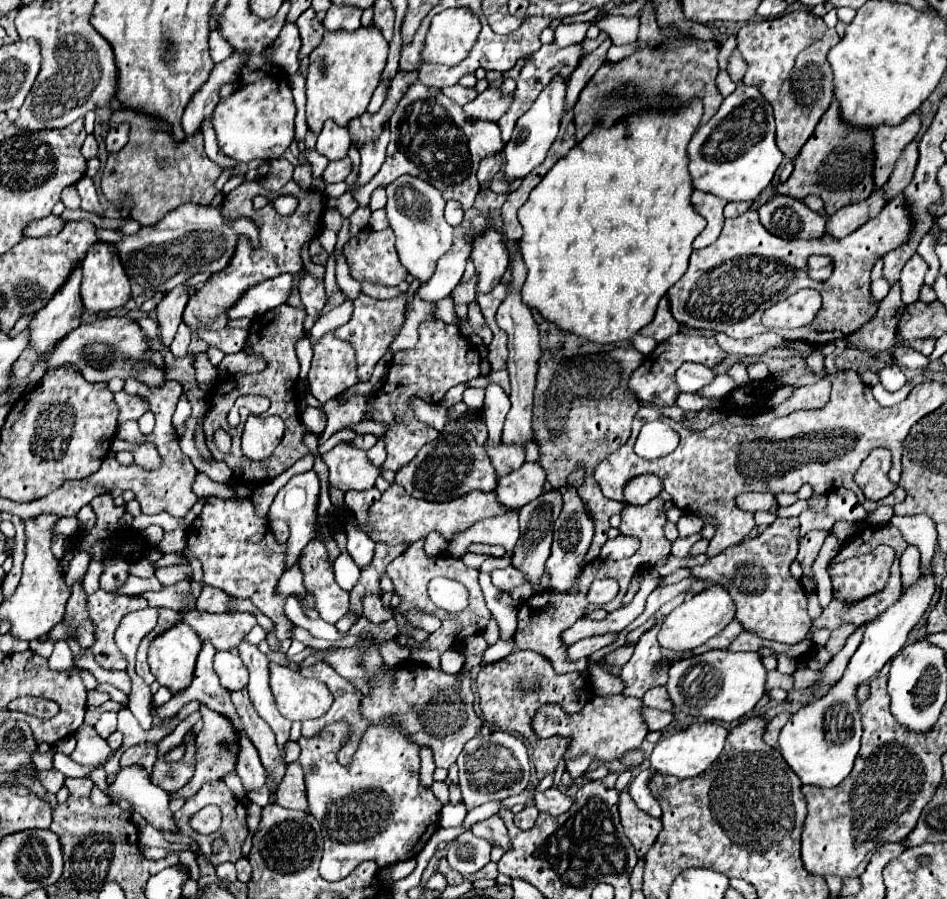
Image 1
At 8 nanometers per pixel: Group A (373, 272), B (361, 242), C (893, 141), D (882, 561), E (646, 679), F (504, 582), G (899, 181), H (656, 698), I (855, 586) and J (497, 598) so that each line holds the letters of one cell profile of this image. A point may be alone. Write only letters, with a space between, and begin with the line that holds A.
A B
C
D I
E
F
G
H
J

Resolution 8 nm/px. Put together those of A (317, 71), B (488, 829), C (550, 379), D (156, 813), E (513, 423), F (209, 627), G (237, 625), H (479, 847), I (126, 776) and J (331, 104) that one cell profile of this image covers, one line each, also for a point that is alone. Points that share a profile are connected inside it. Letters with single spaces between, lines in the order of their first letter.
A J
B
C
D I
E
F G
H

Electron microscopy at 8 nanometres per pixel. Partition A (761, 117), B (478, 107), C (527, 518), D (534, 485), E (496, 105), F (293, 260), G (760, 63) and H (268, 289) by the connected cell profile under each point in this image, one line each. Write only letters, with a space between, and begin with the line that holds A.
A
B E
C
D
F
G
H

